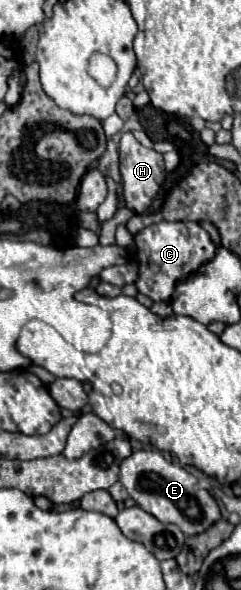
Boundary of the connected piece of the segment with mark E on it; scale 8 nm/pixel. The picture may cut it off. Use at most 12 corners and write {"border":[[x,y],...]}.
{"border":[[136,451],[120,481],[138,507],[184,535],[220,519],[196,477]]}

